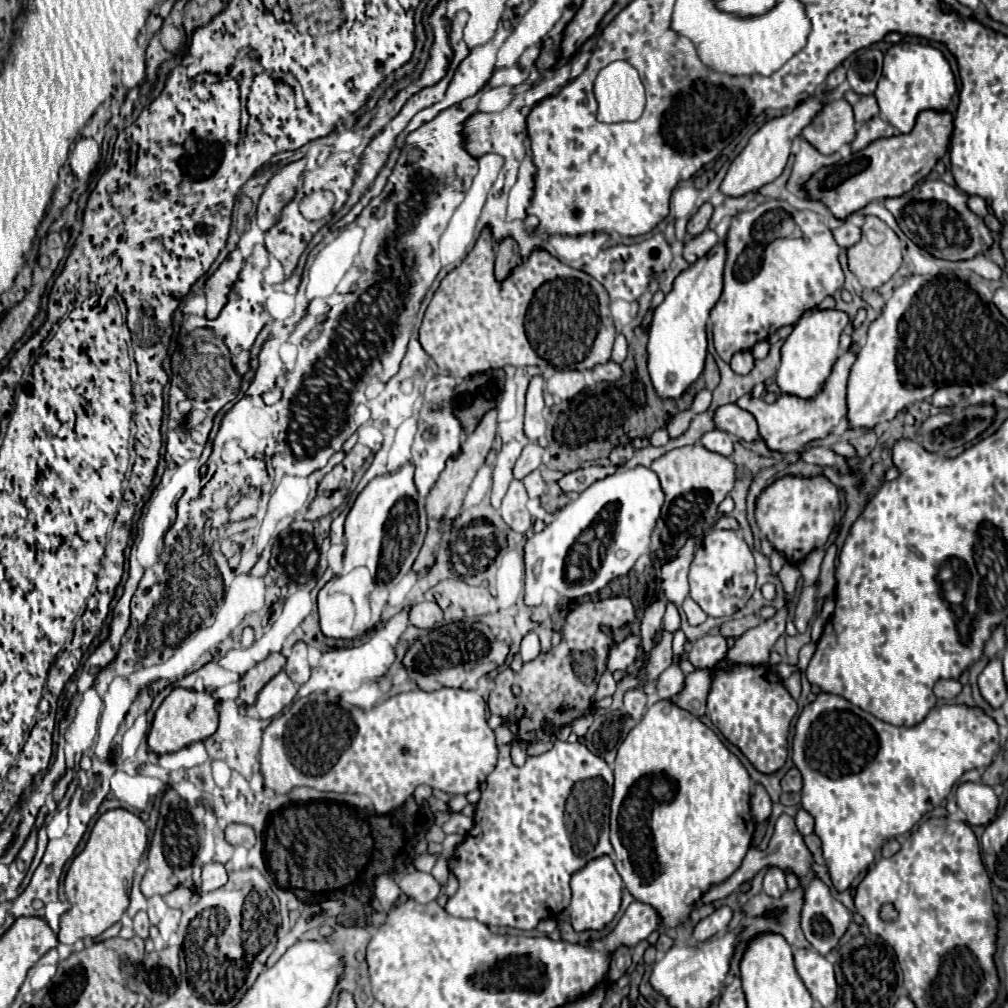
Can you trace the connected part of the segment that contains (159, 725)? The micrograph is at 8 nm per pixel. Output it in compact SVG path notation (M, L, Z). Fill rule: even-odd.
M174 688L168 698L162 702L162 706L158 708L150 734L148 734L148 746L152 752L156 752L158 756L168 754L168 752L176 752L196 740L206 740L208 736L212 736L218 728L218 710L216 710L216 700L210 692L196 692L196 690L188 690L188 688Z

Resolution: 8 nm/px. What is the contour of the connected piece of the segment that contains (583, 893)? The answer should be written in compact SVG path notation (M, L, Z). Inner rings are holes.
M606 854L590 860L582 870L574 872L572 880L570 880L570 886L572 886L570 914L572 914L572 926L574 926L574 930L600 930L620 910L622 878L616 872L614 862Z

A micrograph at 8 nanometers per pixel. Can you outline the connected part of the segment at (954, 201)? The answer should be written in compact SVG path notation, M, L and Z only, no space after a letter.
M924 180L900 198L884 198L882 204L892 212L902 232L932 256L944 260L966 260L984 252L992 244L990 230L984 226L982 218L968 210L966 200L966 194L942 180Z

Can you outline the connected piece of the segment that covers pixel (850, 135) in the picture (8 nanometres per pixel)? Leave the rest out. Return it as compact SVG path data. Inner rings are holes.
M830 98L820 114L802 130L802 138L820 154L838 152L842 144L854 140L854 134L854 114L844 98Z

